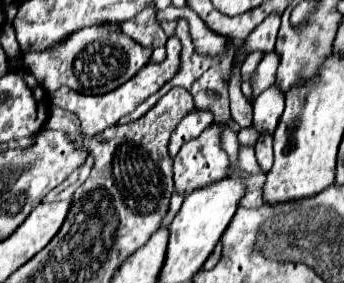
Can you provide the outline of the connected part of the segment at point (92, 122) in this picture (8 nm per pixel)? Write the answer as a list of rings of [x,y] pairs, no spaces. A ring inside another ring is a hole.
[[[171,36],[167,40],[167,58],[161,64],[148,63],[141,68],[131,80],[127,80],[123,86],[107,92],[107,94],[99,94],[99,96],[89,96],[89,94],[79,94],[71,88],[59,88],[55,94],[51,94],[51,102],[77,114],[81,120],[81,132],[83,134],[99,134],[103,132],[107,126],[117,124],[125,114],[129,114],[131,110],[135,110],[149,94],[157,92],[165,83],[173,78],[173,74],[177,72],[179,66],[179,52],[181,52],[181,44],[177,36]]]

